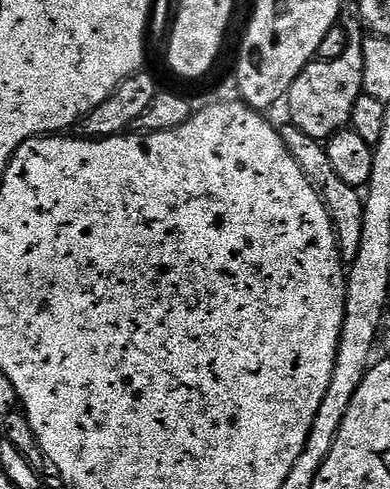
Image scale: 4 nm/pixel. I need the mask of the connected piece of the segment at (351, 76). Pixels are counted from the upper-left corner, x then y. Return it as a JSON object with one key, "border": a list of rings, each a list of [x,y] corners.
{"border":[[[350,44],[339,56],[330,62],[314,60],[305,67],[299,77],[293,79],[287,95],[289,102],[288,121],[298,126],[307,136],[318,140],[331,138],[338,130],[348,127],[353,117],[353,105],[360,98],[361,73],[363,72],[363,56],[361,47]]]}

